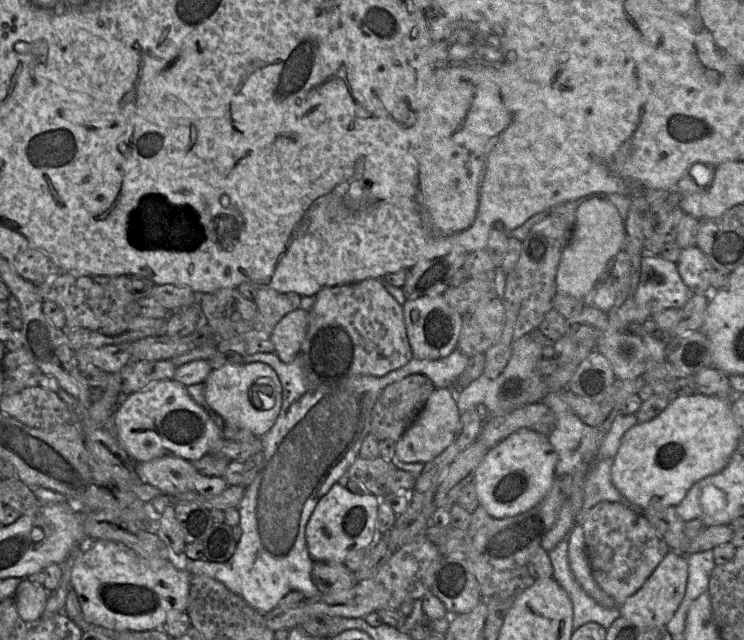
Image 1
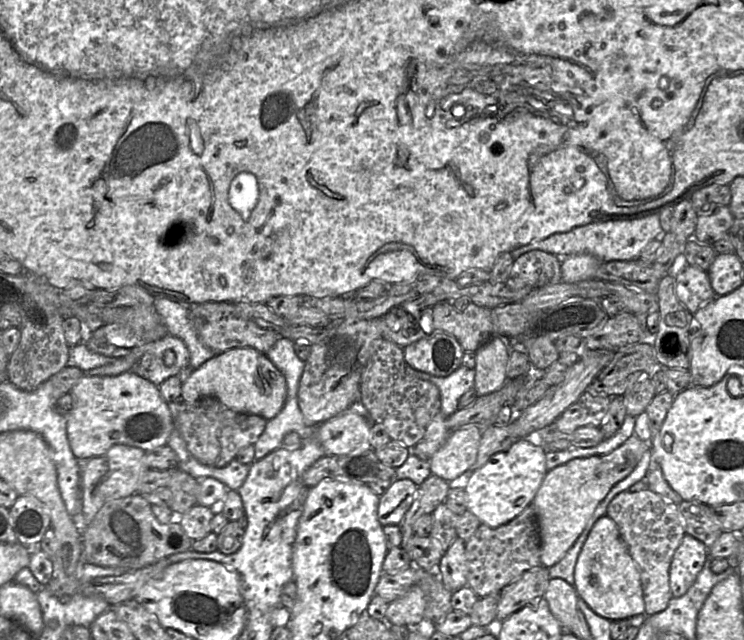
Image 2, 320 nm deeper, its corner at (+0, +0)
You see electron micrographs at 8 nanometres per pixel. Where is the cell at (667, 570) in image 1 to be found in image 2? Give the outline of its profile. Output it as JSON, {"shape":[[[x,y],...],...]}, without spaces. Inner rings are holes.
{"shape":[[[684,534],[675,550],[670,569],[669,585],[674,598],[683,596],[695,582],[708,557],[709,548],[691,535]]]}

